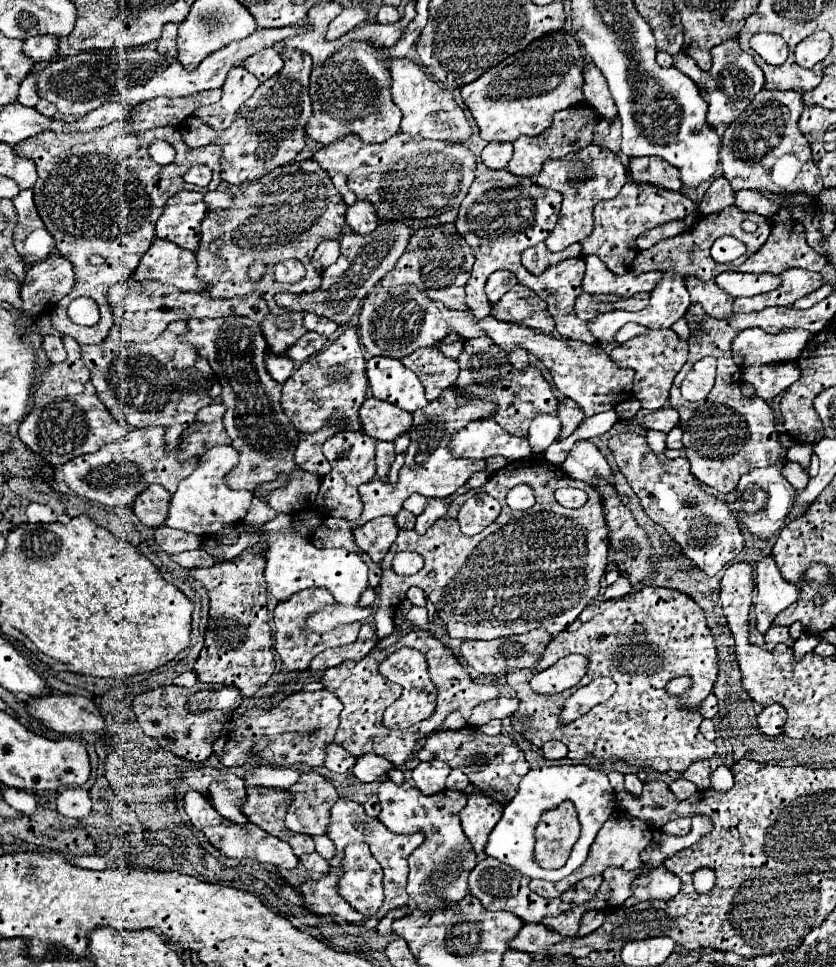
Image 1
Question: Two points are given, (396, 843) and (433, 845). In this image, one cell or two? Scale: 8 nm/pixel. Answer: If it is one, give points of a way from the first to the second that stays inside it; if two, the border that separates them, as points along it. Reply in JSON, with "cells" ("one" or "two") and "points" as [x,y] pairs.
{"cells":"two","points":[[381,821],[392,832],[403,835],[419,834],[425,837],[422,845],[416,848],[414,853],[408,858],[409,872]]}

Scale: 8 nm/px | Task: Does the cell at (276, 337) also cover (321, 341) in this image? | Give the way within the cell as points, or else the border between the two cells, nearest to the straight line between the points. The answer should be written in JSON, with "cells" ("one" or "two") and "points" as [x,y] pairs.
{"cells":"two","points":[[286,357],[286,352],[307,331]]}

